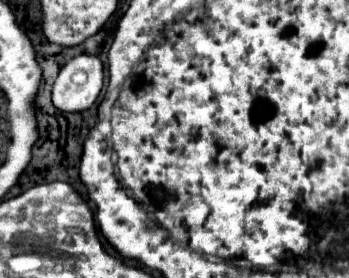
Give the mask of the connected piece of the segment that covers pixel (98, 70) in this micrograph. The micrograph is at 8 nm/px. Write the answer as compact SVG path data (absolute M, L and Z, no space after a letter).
M80 54L62 66L52 88L52 102L62 112L82 112L96 102L102 86L102 62L96 56Z

